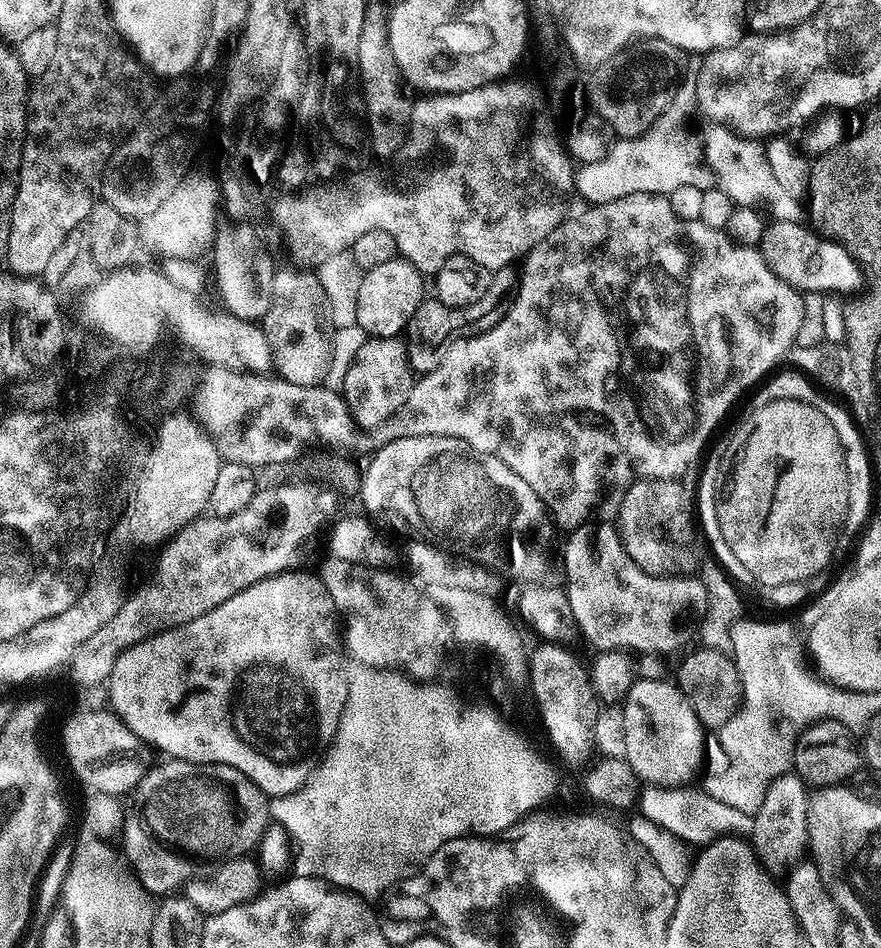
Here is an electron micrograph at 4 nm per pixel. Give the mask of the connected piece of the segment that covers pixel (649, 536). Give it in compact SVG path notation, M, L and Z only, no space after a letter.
M633 480L624 491L620 508L615 514L614 523L626 554L630 554L632 561L647 576L690 576L697 571L695 568L700 560L700 552L696 549L698 524L694 519L694 496L682 485L680 480Z

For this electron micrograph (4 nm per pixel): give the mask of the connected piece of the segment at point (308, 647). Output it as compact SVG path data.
M293 570L282 572L277 576L262 578L254 582L254 586L246 586L234 598L222 602L214 610L202 614L202 618L194 618L181 624L178 628L168 628L156 636L130 646L114 662L114 670L110 670L106 691L111 711L125 724L135 736L145 744L165 752L165 757L174 760L185 760L191 764L213 764L222 768L233 768L241 772L269 798L288 796L298 792L307 784L322 753L336 736L336 728L340 725L340 715L344 712L348 697L348 676L344 672L345 653L342 651L342 636L338 631L338 620L332 610L330 596L322 586L319 575L315 571Z

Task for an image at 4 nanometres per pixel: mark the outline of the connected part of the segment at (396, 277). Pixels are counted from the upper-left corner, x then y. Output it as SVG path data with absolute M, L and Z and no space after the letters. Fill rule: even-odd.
M397 258L382 262L382 266L367 269L360 277L356 298L355 327L361 328L365 337L399 337L408 327L408 320L416 313L416 308L425 299L425 277L410 261Z

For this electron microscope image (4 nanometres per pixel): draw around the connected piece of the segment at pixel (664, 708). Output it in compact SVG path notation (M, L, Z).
M633 679L620 712L620 728L624 731L622 756L645 785L676 788L691 785L696 771L698 776L705 767L706 729L679 688L665 680Z

